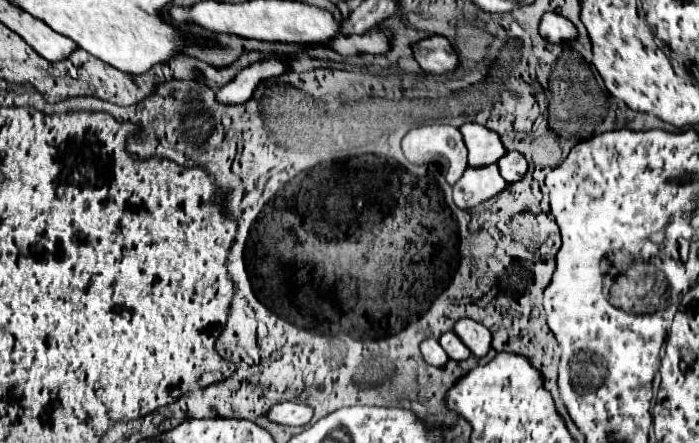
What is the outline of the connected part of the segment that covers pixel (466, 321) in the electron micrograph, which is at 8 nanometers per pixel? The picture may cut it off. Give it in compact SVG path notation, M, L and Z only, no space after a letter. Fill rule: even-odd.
M461 318L461 320L455 322L453 332L469 346L469 350L477 358L481 358L481 356L485 356L489 352L491 332L483 324L479 324L479 322L471 320L471 318Z

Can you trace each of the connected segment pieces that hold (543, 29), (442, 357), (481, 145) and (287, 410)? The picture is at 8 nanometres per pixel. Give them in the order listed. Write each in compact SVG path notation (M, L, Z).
M545 12L545 16L541 18L539 32L551 44L561 44L561 42L569 42L577 38L577 28L567 18L555 12Z
M427 338L421 342L421 354L423 354L425 362L431 366L443 366L449 360L449 356L445 354L445 350L441 348L441 344L435 338Z
M473 122L461 126L459 130L463 134L465 146L469 148L469 166L487 166L497 162L505 154L497 132Z
M281 402L269 410L269 418L285 426L305 426L313 418L313 406L299 402Z

